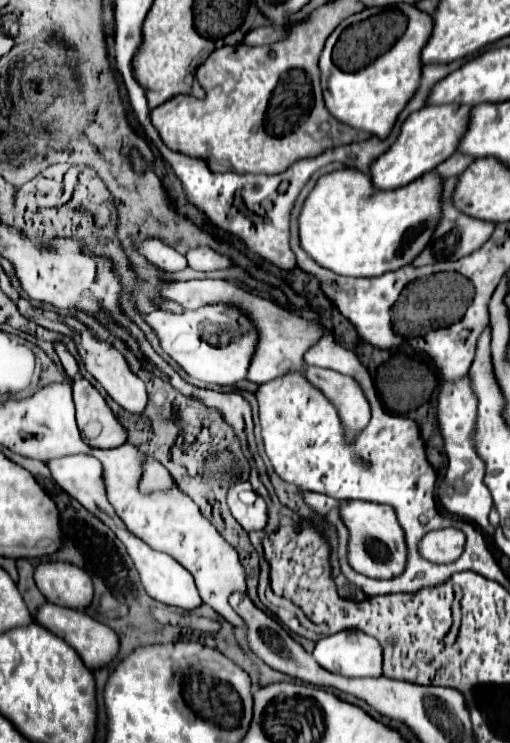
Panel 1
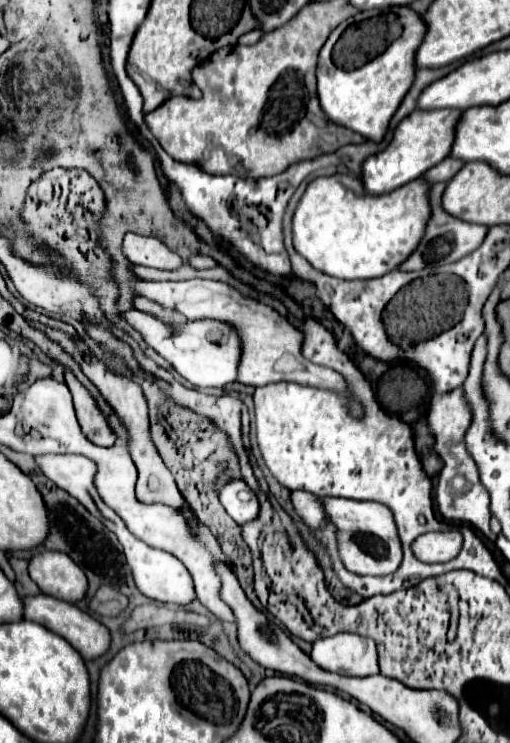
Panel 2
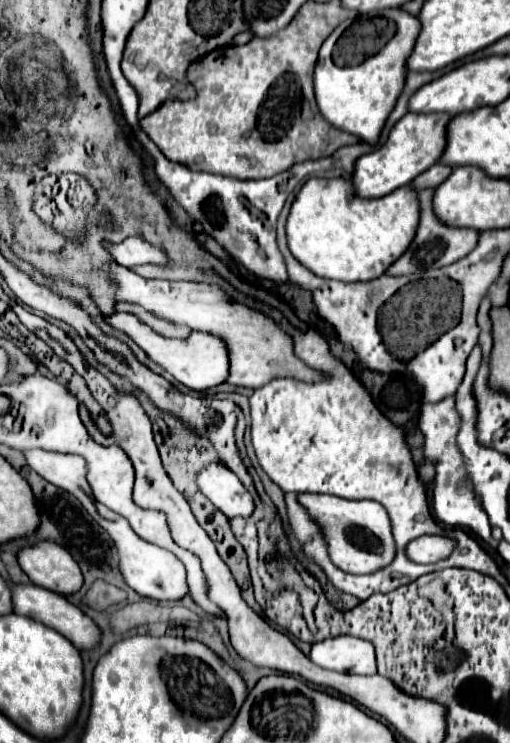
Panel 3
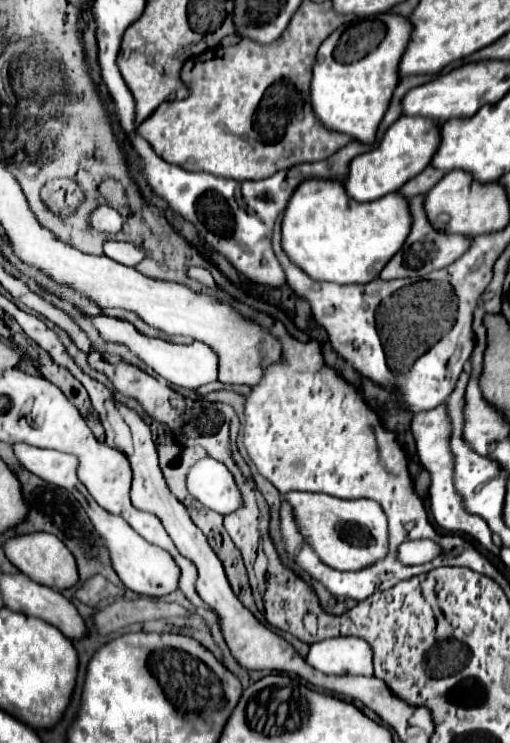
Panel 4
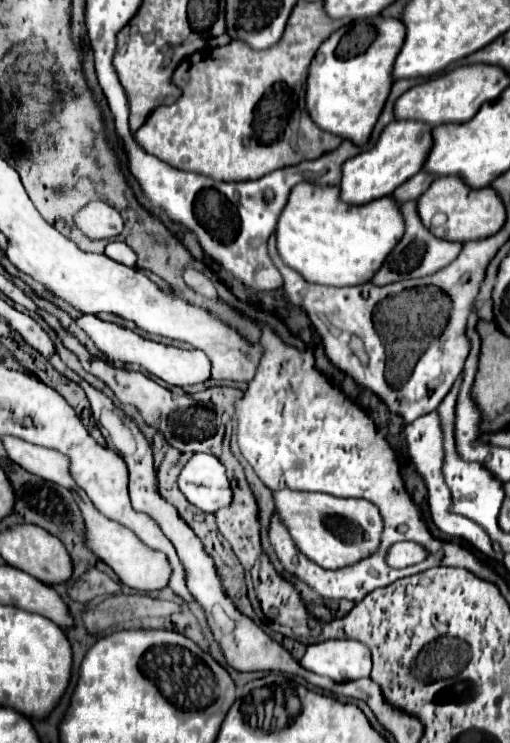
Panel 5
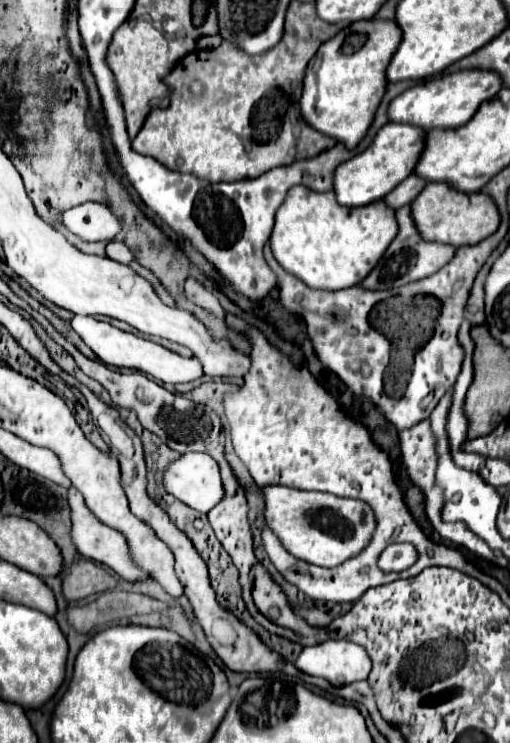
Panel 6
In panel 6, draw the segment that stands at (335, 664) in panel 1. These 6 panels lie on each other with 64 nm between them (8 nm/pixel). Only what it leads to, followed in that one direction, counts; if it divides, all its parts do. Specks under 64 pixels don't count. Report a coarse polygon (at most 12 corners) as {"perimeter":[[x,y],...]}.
{"perimeter":[[350,640],[304,648],[296,668],[346,686],[368,678],[370,656]]}

